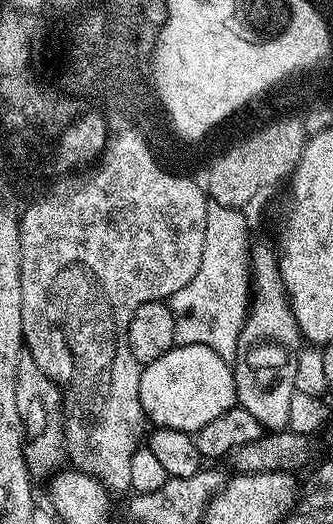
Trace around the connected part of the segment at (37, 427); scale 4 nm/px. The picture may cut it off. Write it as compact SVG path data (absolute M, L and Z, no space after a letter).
M26 353L16 373L16 409L24 424L22 455L35 480L49 480L67 462L66 438L62 436L62 391Z

